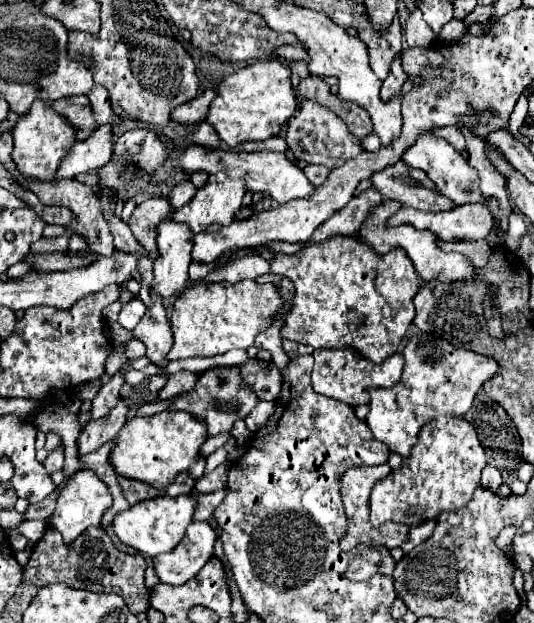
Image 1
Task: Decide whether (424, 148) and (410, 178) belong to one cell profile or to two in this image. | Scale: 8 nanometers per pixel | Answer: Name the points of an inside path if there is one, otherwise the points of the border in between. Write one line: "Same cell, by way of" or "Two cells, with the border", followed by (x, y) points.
Two cells, with the border (402, 160), (406, 165), (425, 172), (425, 176), (432, 180), (433, 188), (441, 196), (447, 197), (456, 205)

